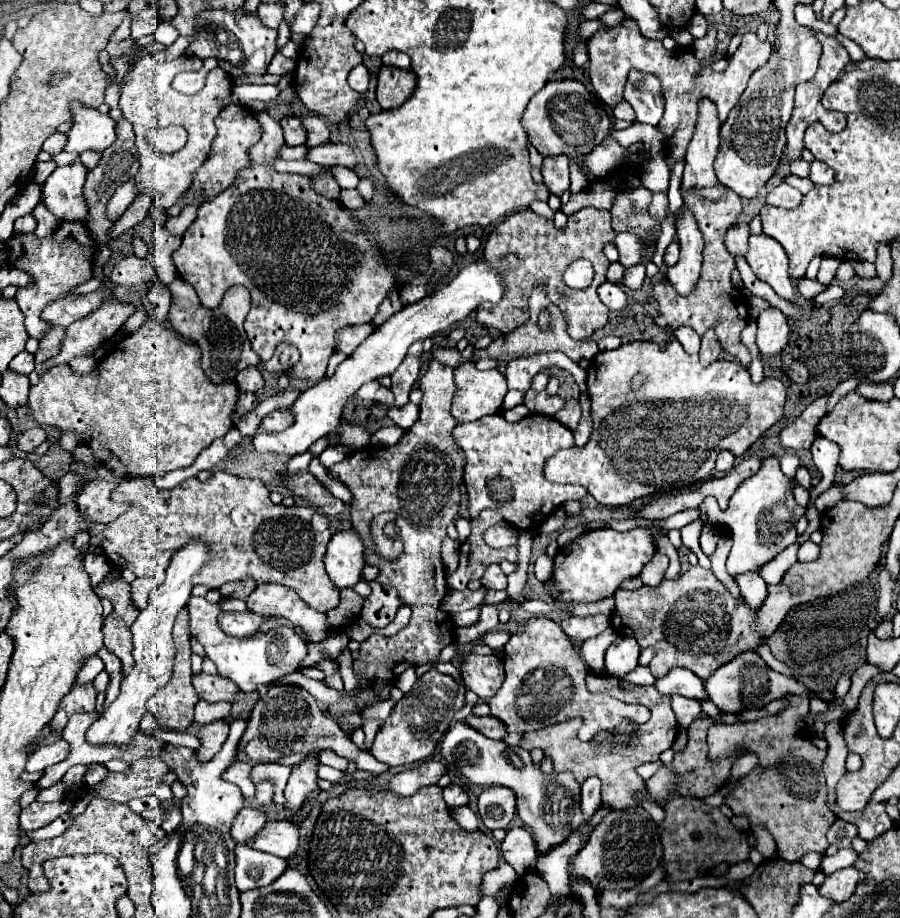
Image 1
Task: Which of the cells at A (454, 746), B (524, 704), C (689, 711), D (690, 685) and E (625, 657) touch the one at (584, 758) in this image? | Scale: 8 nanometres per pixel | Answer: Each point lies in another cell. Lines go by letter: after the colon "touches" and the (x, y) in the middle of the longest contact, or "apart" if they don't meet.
A: touches (569, 771)
B: touches (620, 700)
C: touches (673, 711)
D: touches (659, 690)
E: touches (614, 676)

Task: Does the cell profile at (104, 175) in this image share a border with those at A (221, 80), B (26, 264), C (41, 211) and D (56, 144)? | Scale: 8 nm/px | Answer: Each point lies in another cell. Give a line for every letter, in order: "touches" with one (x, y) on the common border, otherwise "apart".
A: touches (134, 143)
B: touches (90, 234)
C: apart
D: apart

